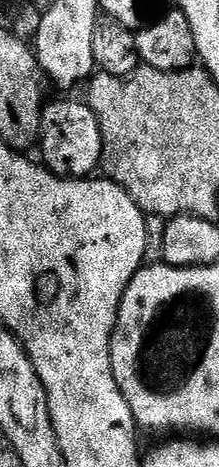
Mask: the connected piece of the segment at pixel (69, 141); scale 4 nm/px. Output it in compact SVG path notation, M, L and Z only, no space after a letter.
M83 99L80 100L56 100L45 103L44 113L40 119L40 139L38 152L41 152L42 163L48 171L56 176L62 176L65 180L83 180L91 177L92 172L102 164L102 130L98 126L98 118L94 110Z

